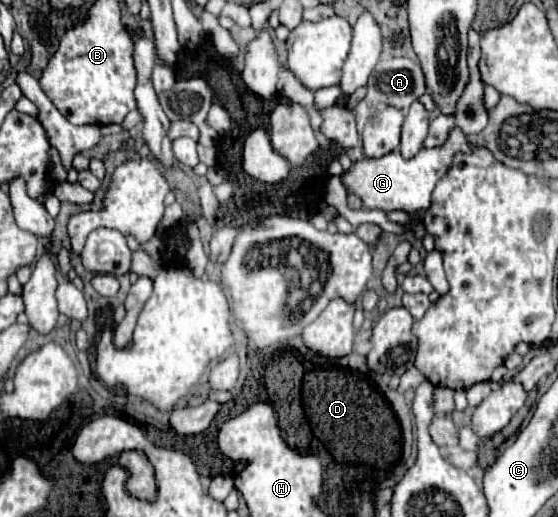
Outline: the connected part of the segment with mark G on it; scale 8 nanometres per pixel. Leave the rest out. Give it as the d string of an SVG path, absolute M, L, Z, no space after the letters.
M452 127L448 139L440 147L420 149L412 159L404 159L400 151L392 151L380 159L362 159L356 161L350 171L342 175L342 183L348 191L358 195L366 209L382 209L382 211L404 211L404 213L420 213L430 209L432 191L436 183L448 173L452 167L452 159L458 153L470 153L472 145L460 127Z

